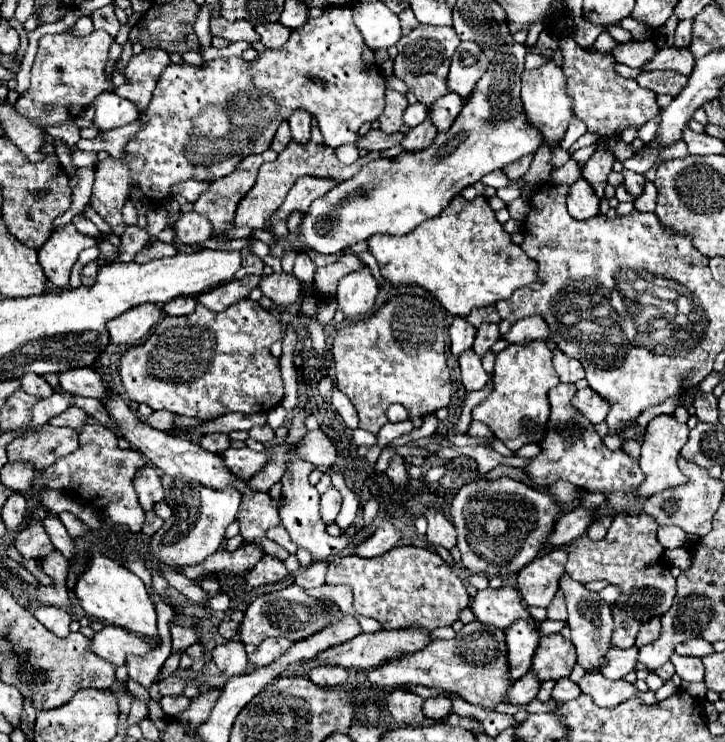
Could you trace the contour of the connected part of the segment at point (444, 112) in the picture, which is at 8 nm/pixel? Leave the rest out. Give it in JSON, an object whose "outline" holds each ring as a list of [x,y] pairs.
{"outline":[[[454,92],[440,96],[430,108],[428,108],[428,116],[432,120],[432,124],[436,126],[438,132],[446,132],[452,122],[456,120],[458,112],[462,110],[462,98]]]}

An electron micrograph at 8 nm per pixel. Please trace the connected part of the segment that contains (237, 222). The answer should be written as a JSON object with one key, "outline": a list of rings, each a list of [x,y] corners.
{"outline":[[[290,142],[286,146],[284,152],[278,154],[278,158],[274,162],[266,162],[260,166],[260,172],[258,172],[258,180],[254,184],[254,188],[240,200],[238,208],[236,208],[236,216],[234,216],[234,228],[240,228],[240,226],[248,226],[248,228],[254,228],[254,230],[262,230],[268,222],[268,218],[282,206],[282,200],[286,198],[288,190],[294,186],[294,182],[300,178],[300,176],[318,176],[318,178],[336,178],[336,180],[346,180],[346,178],[354,178],[360,168],[378,158],[380,154],[378,152],[368,152],[368,156],[360,156],[354,164],[346,166],[342,164],[338,158],[336,158],[336,152],[334,148],[328,148],[324,144],[316,146],[314,142],[308,142],[306,146],[300,146],[298,142]]]}

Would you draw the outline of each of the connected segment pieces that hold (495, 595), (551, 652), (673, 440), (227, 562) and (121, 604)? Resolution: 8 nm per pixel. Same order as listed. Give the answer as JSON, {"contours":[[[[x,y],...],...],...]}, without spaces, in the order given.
{"contours":[[[[502,586],[496,590],[486,588],[486,590],[476,592],[470,608],[478,620],[492,624],[496,628],[504,628],[504,630],[518,618],[534,622],[526,610],[522,598],[518,596],[516,588],[512,588],[512,586]]],[[[550,634],[550,636],[542,636],[530,670],[542,682],[560,680],[564,676],[570,676],[574,664],[576,664],[574,644],[562,638],[562,634]]],[[[662,414],[662,416],[650,420],[650,424],[646,428],[646,438],[642,442],[642,454],[640,454],[640,468],[646,476],[646,480],[638,488],[640,496],[646,498],[646,496],[658,494],[666,488],[686,482],[686,476],[680,472],[680,468],[676,464],[680,448],[686,444],[686,440],[688,440],[688,426],[678,422],[672,414]]],[[[248,544],[244,548],[238,548],[234,552],[216,552],[214,556],[208,556],[202,564],[190,566],[190,568],[178,568],[180,574],[184,574],[190,580],[196,580],[204,574],[222,574],[222,576],[236,576],[248,572],[260,558],[262,548]]],[[[92,552],[92,560],[86,572],[78,578],[76,598],[80,606],[86,610],[86,614],[100,622],[120,626],[142,638],[158,638],[156,610],[148,598],[144,582],[136,574],[132,574],[128,568],[124,568],[122,564],[118,564],[116,560],[110,560],[108,556],[100,552]]]]}

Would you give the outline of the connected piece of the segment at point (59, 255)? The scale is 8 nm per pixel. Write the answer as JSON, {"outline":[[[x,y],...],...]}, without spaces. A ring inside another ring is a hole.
{"outline":[[[74,224],[54,230],[50,240],[46,240],[46,244],[38,250],[40,266],[44,268],[46,278],[58,288],[68,288],[70,270],[78,260],[78,254],[90,246],[96,246],[96,240],[82,236]]]}

